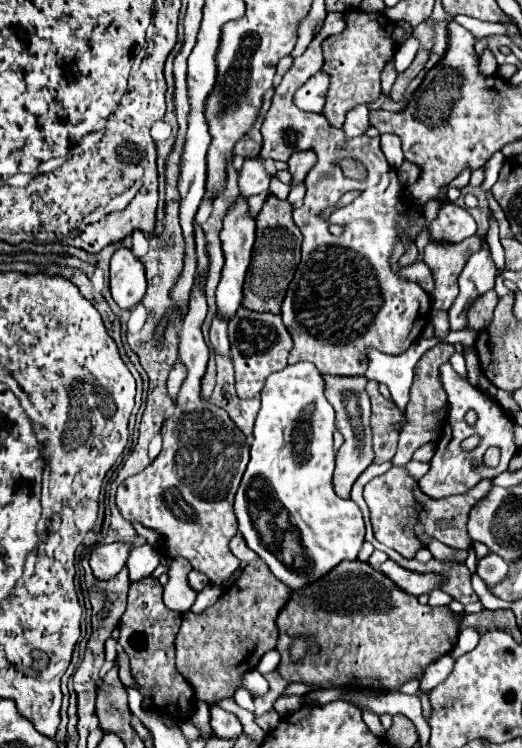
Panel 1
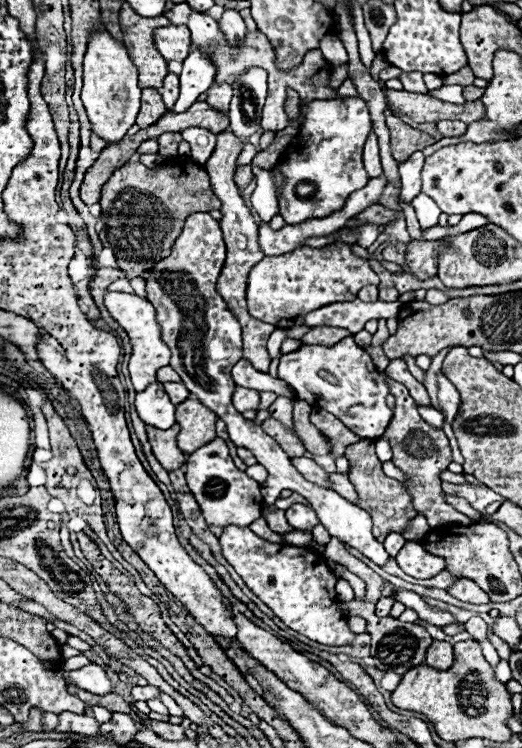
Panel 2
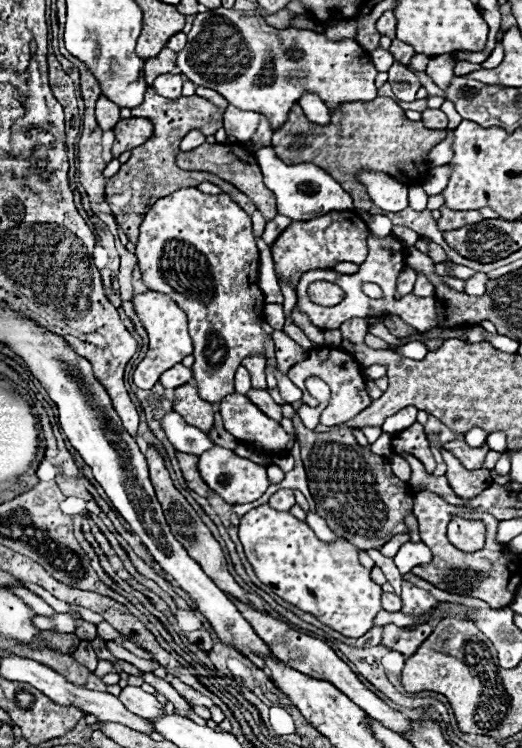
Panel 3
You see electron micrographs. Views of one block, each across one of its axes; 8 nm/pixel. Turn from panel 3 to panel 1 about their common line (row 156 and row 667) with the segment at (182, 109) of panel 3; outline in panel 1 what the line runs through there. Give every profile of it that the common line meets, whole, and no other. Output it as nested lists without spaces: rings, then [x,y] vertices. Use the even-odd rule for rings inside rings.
[[[148,576],[140,582],[130,584],[128,592],[128,608],[120,620],[120,638],[124,652],[130,656],[132,678],[142,694],[142,698],[150,698],[152,708],[170,716],[176,722],[184,722],[192,716],[194,710],[194,688],[184,680],[184,676],[174,666],[174,640],[182,622],[182,614],[164,606],[162,602],[162,586],[156,578]]]

